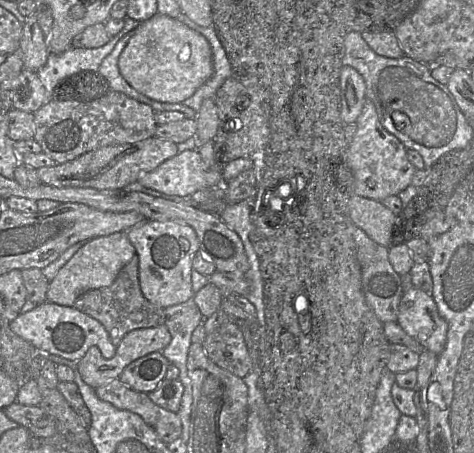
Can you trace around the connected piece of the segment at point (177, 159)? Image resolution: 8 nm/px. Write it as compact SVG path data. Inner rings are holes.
M197 149L178 152L154 170L145 172L137 182L166 195L190 197L193 193L213 187L222 189L223 174L204 170Z

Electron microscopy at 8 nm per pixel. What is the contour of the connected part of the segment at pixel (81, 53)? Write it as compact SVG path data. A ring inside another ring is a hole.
M125 17L123 28L99 48L71 46L61 54L50 53L46 64L37 71L47 97L52 99L54 88L62 79L82 70L97 71L103 59L113 50L117 42L125 34L136 29L140 23L130 17Z

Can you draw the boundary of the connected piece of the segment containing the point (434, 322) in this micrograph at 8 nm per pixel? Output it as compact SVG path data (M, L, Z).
M416 287L404 292L397 323L426 350L439 355L447 341L448 323L440 316L430 293Z

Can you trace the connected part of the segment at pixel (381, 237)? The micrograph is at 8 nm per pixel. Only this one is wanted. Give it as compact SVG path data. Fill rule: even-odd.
M353 194L348 204L353 224L361 228L373 241L389 247L396 215L382 202Z

